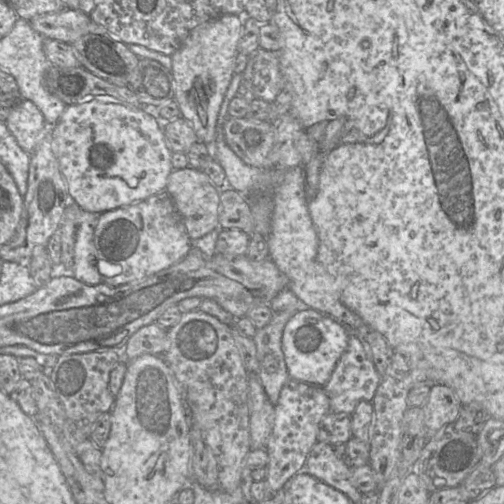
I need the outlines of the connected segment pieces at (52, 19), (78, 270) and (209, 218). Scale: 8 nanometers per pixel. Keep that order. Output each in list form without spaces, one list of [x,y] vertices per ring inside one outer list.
[[[79,10],[46,13],[32,17],[31,27],[44,39],[52,39],[72,44],[88,33],[88,26],[94,23],[89,14]]]
[[[83,211],[76,230],[74,246],[74,263],[71,276],[88,285],[99,284],[103,276],[97,269],[97,256],[94,246],[94,231],[98,215]]]
[[[191,167],[173,169],[167,179],[165,191],[172,197],[191,240],[220,229],[218,222],[220,191],[202,171]]]

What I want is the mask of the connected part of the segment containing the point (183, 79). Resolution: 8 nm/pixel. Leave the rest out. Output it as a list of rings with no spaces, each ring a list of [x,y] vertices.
[[[225,14],[204,22],[196,26],[170,56],[175,82],[174,100],[181,117],[191,124],[198,141],[205,145],[215,137],[219,110],[235,73],[243,20],[239,15]]]

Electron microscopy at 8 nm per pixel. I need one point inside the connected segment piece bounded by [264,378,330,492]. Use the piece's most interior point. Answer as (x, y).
(301, 406)

